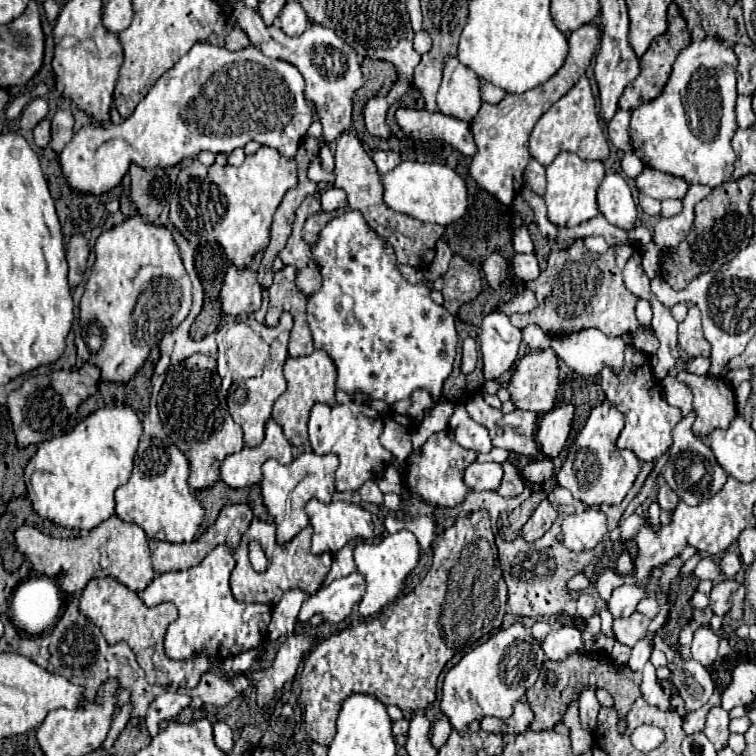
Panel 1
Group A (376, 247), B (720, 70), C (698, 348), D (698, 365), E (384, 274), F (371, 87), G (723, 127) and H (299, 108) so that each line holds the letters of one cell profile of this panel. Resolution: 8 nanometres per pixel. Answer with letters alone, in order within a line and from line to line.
A E
B G
C
D
F
H

